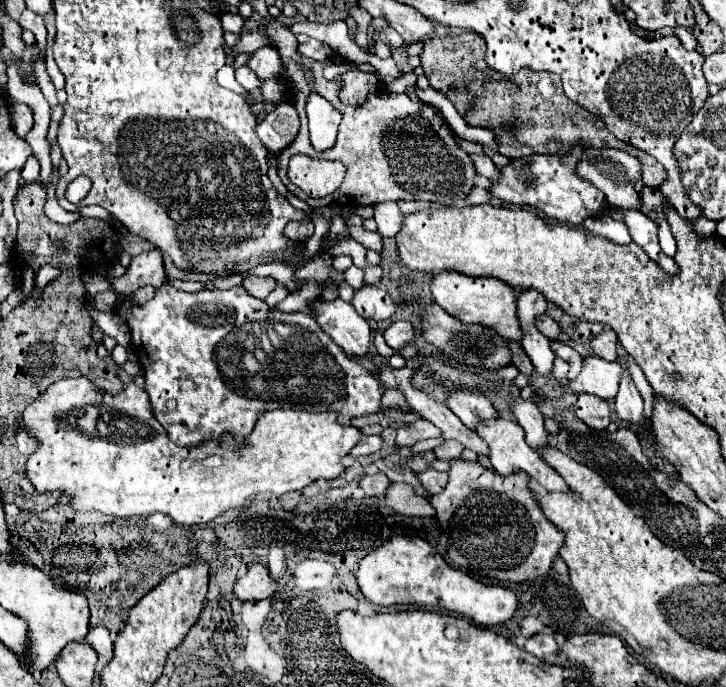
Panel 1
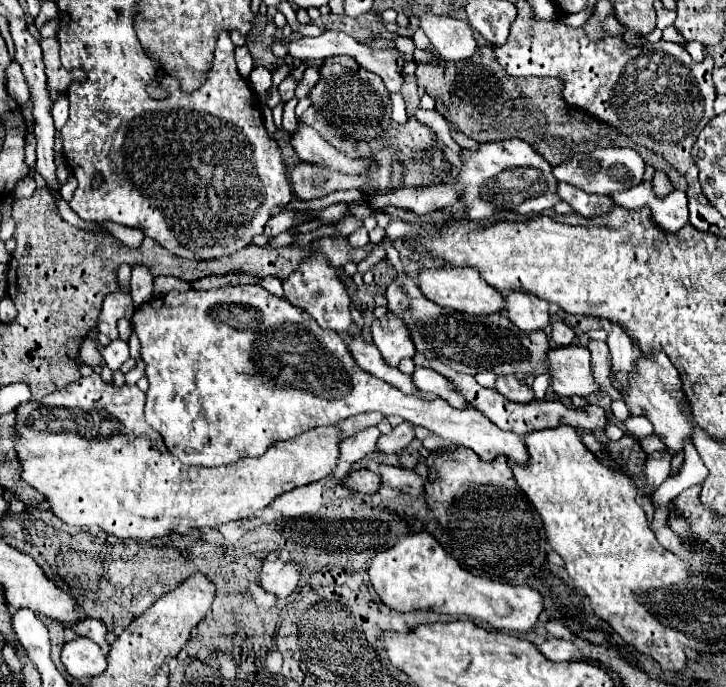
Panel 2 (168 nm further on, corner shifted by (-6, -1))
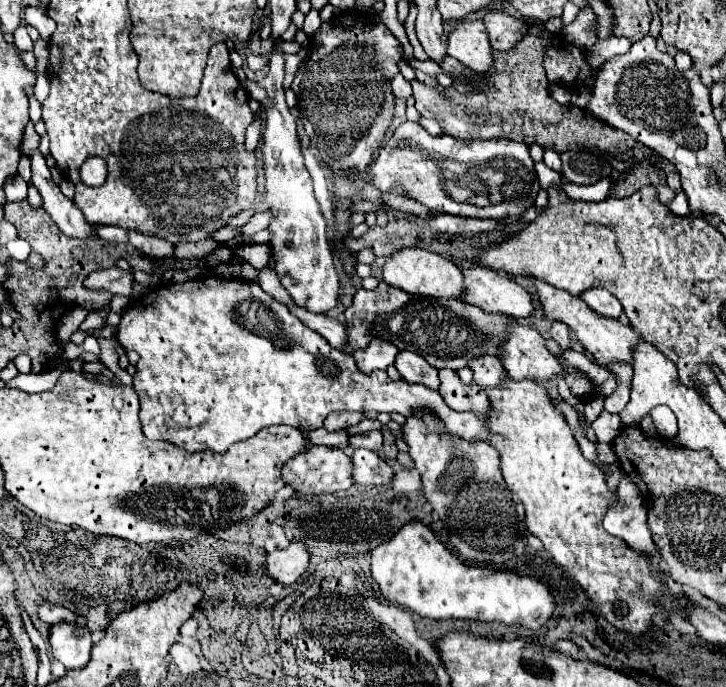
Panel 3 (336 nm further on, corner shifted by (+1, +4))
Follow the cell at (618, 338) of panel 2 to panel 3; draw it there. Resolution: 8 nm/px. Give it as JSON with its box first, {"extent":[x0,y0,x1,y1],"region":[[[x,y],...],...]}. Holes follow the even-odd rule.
{"extent":[580,288,622,318],"region":[[[592,288],[592,290],[584,290],[580,294],[580,298],[598,314],[608,316],[608,318],[618,318],[622,312],[622,306],[618,304],[618,300],[604,288]]]}

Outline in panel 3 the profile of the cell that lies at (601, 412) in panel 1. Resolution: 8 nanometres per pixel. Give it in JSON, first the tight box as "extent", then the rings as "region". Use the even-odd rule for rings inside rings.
{"extent":[440,370,490,416],"region":[[[440,370],[440,396],[444,402],[454,408],[454,410],[470,410],[476,412],[478,416],[486,416],[490,412],[490,402],[484,392],[476,382],[464,384],[454,370]]]}

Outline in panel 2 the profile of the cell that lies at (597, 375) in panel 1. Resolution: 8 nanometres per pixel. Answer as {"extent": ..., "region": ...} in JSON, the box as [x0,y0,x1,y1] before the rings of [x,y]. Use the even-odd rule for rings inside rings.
{"extent":[549,345,599,397],"region":[[[583,345],[555,347],[549,351],[551,387],[561,397],[595,397],[599,383],[593,377],[591,353]]]}

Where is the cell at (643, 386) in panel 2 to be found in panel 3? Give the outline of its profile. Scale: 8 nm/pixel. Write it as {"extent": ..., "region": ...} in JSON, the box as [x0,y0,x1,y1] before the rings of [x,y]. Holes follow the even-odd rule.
{"extent":[534,278,638,364],"region":[[[534,278],[534,286],[538,290],[538,298],[544,308],[544,318],[548,318],[552,322],[556,322],[556,320],[564,322],[570,328],[570,332],[576,336],[576,340],[588,352],[592,352],[596,356],[598,364],[606,364],[606,362],[614,362],[614,360],[632,362],[632,346],[638,342],[638,334],[630,326],[624,326],[620,320],[612,320],[612,318],[592,312],[592,308],[588,308],[588,304],[584,304],[584,300],[580,300],[580,296],[570,296],[568,292],[548,286],[546,282],[540,282],[536,278]]]}

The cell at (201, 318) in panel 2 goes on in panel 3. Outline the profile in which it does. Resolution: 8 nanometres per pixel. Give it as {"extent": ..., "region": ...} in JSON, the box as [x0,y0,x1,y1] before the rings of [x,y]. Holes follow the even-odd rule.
{"extent":[116,278,490,452],"region":[[[202,278],[202,282],[190,280],[174,284],[174,294],[170,292],[170,298],[166,296],[166,306],[150,304],[150,300],[152,298],[142,302],[134,300],[116,328],[118,342],[126,350],[136,350],[140,354],[134,390],[140,398],[140,426],[148,440],[166,440],[188,452],[206,448],[226,452],[230,444],[248,440],[272,424],[316,430],[334,410],[400,412],[410,416],[422,408],[436,412],[446,430],[464,440],[486,440],[490,434],[482,416],[448,408],[442,396],[424,384],[392,380],[384,370],[362,374],[350,354],[332,348],[326,338],[300,324],[284,304],[262,292],[256,282],[222,278]]]}

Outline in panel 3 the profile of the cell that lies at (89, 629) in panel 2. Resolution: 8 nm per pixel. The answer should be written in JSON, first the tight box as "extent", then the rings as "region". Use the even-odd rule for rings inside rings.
{"extent":[36,602,76,624],"region":[[[42,602],[36,608],[36,614],[42,622],[46,624],[56,624],[56,622],[76,622],[76,614],[64,606],[58,604],[50,604],[50,602]]]}

